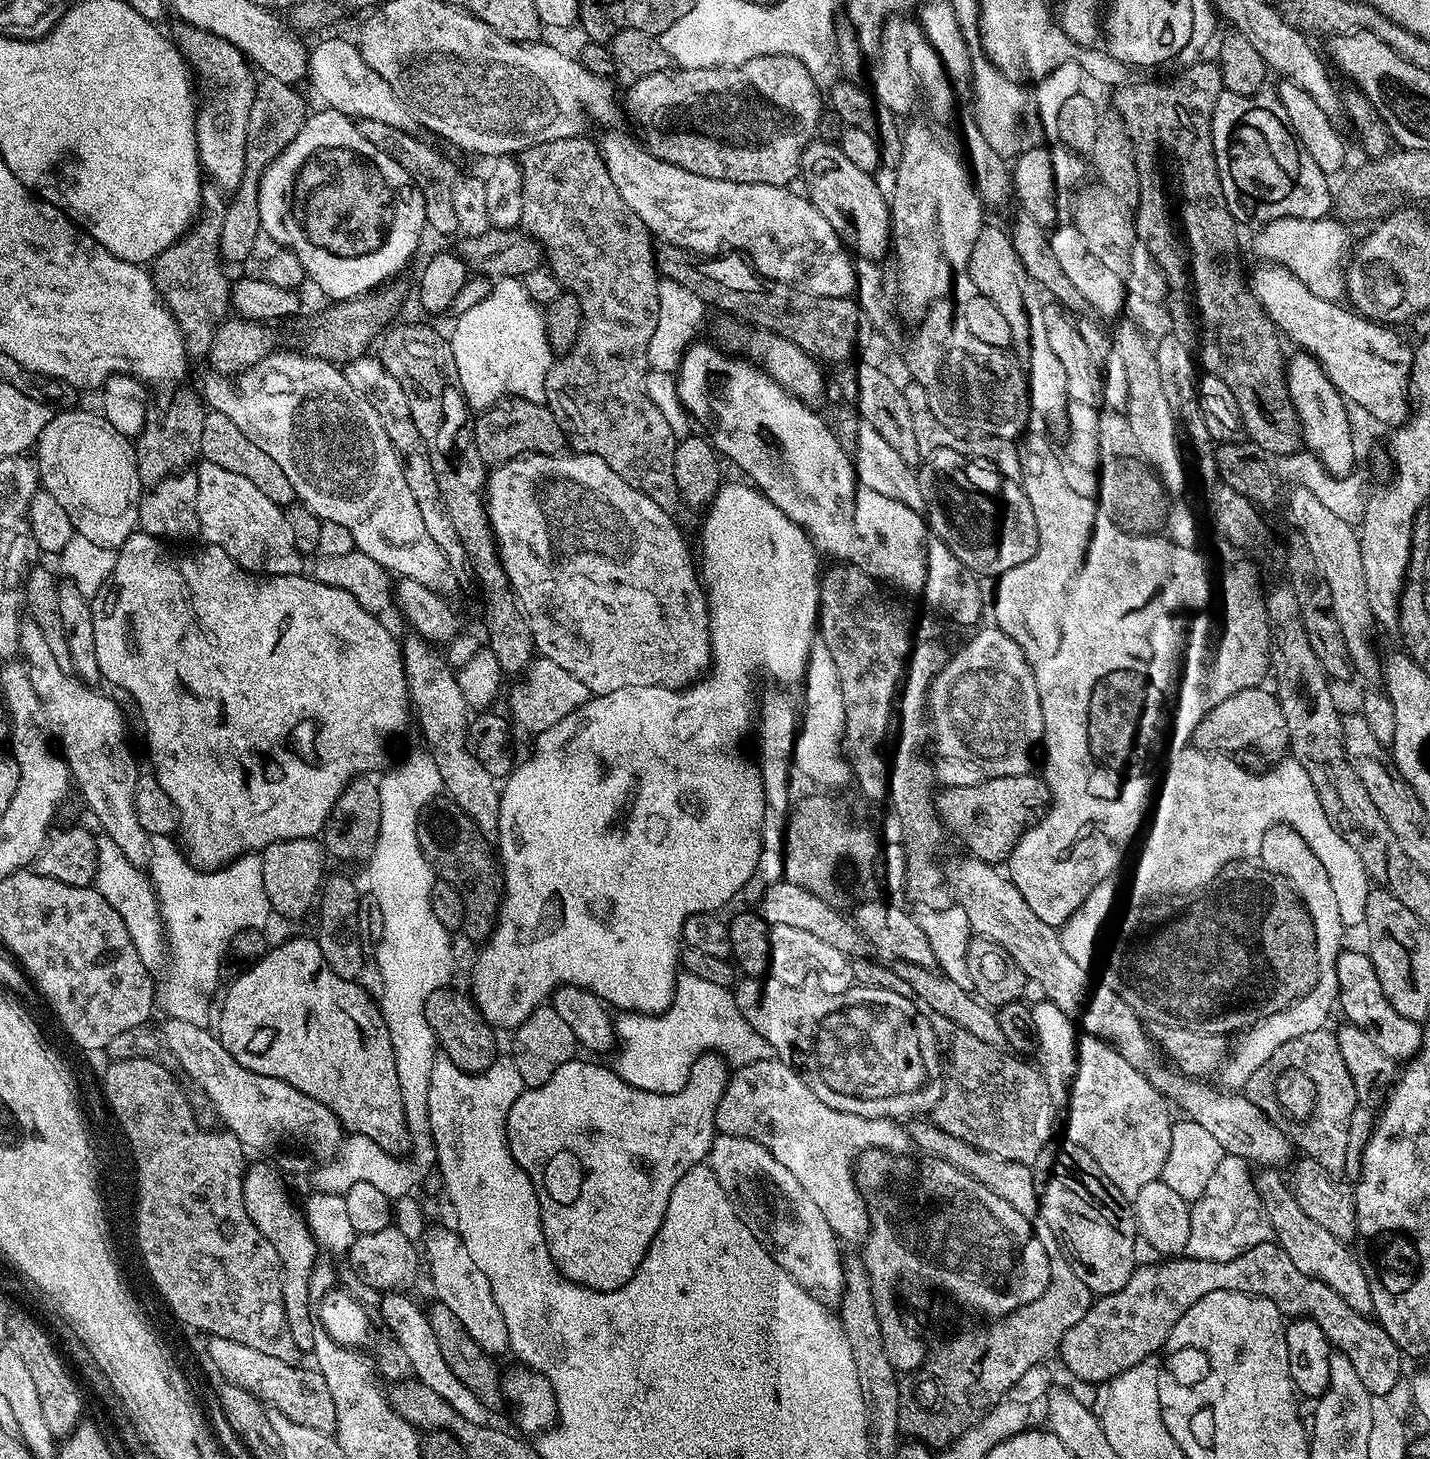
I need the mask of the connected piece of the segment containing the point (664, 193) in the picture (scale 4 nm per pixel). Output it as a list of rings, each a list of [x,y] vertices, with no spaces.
[[[609,129],[601,144],[598,144],[605,171],[610,174],[614,188],[632,212],[642,219],[644,225],[664,244],[686,249],[698,256],[717,256],[737,252],[750,261],[761,276],[781,280],[783,284],[794,284],[805,292],[813,292],[826,298],[851,297],[856,291],[856,264],[843,239],[818,214],[807,195],[791,192],[793,189],[779,184],[751,184],[729,182],[725,179],[707,178],[683,170],[665,160],[652,156],[647,149],[632,140],[631,136]]]

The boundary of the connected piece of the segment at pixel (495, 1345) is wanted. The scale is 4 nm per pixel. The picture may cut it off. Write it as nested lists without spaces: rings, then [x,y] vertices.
[[[429,1227],[422,1241],[422,1248],[425,1248],[423,1251],[426,1253],[426,1272],[432,1275],[435,1299],[445,1304],[453,1312],[454,1318],[458,1318],[458,1322],[466,1326],[466,1334],[470,1334],[470,1338],[474,1338],[474,1342],[482,1346],[484,1353],[500,1358],[503,1352],[509,1351],[508,1331],[502,1318],[502,1310],[498,1310],[498,1302],[494,1302],[488,1276],[482,1274],[482,1270],[474,1262],[472,1252],[466,1250],[463,1239],[451,1227],[448,1228]]]

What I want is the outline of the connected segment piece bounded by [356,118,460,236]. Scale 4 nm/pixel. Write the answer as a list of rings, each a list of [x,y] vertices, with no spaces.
[[[374,118],[356,120],[356,125],[358,134],[362,134],[362,138],[366,138],[366,142],[371,142],[375,148],[382,150],[382,154],[394,158],[394,162],[398,162],[410,174],[412,183],[420,189],[420,193],[424,196],[425,225],[431,231],[433,228],[440,236],[448,236],[451,232],[459,233],[460,227],[458,218],[454,214],[454,202],[452,201],[452,188],[458,179],[458,171],[456,172],[455,166],[434,145],[419,140],[412,132],[398,130],[398,126],[386,126],[386,122],[374,122]]]

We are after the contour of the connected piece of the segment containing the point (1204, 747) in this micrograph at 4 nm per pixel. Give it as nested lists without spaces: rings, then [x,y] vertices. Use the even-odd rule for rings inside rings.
[[[1267,687],[1238,690],[1230,698],[1218,702],[1214,710],[1202,718],[1192,735],[1192,744],[1203,752],[1217,754],[1243,754],[1249,750],[1257,753],[1280,752],[1288,748],[1286,718],[1282,715],[1282,706],[1275,693]]]

